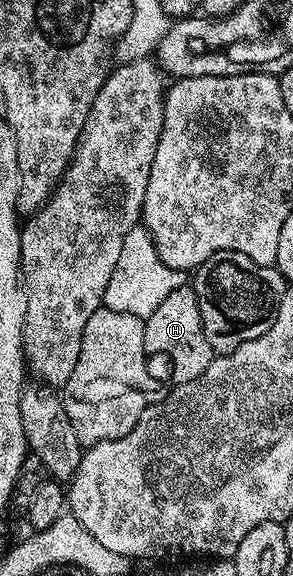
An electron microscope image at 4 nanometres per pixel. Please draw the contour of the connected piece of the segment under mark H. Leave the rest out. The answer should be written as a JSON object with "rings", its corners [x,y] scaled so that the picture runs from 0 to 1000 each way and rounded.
{"rings":[[[655,497],[584,503],[584,510],[570,510],[556,524],[543,524],[529,545],[515,545],[491,559],[495,609],[577,623],[577,632],[590,637],[594,668],[676,660],[693,642],[706,642],[706,635],[730,625],[734,613],[706,594],[706,580],[693,573],[693,552],[679,545],[679,517],[666,517]]]}

